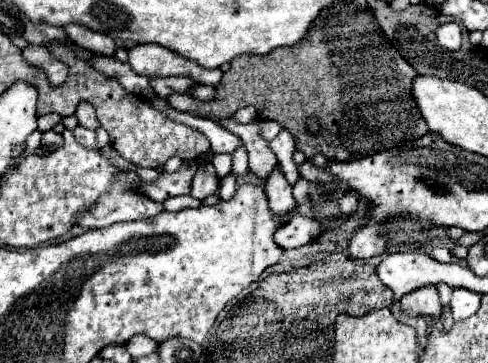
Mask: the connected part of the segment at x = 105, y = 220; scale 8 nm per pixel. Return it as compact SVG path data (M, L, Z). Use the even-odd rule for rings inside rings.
M121 172L121 178L117 178L117 182L109 188L109 194L103 194L101 202L89 208L89 214L81 214L81 218L77 218L77 226L105 228L115 222L143 220L159 214L163 204L145 198L145 194L137 194L137 190L131 192L129 186L133 186L133 182L139 182L135 172Z

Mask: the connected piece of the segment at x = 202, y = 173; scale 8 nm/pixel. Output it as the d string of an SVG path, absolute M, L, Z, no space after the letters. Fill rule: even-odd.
M201 164L195 178L193 178L193 186L191 186L191 196L201 200L209 194L215 194L219 188L219 176L213 168L213 164Z

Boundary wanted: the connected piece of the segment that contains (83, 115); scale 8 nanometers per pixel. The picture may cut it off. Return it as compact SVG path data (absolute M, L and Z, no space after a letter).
M81 102L81 104L77 106L75 116L77 116L79 124L85 126L85 128L93 128L93 130L99 128L99 122L97 122L97 116L95 116L95 108L89 106L89 102Z

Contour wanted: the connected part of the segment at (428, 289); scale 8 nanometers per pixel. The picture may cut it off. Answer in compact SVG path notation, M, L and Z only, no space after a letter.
M423 286L421 290L413 290L413 294L405 294L399 300L401 310L413 316L429 316L429 318L439 318L443 304L439 300L437 286Z

